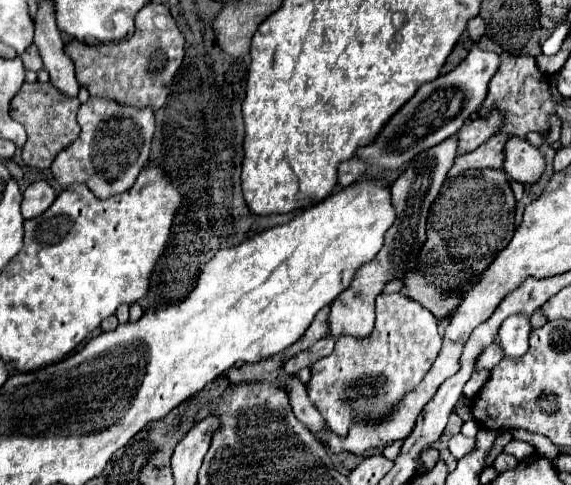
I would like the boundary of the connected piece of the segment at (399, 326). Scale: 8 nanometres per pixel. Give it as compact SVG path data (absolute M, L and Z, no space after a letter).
M401 292L395 294L379 294L377 308L375 308L375 328L367 338L351 338L351 336L339 336L335 342L335 350L315 362L311 366L311 380L307 384L307 396L313 402L313 406L323 416L327 428L331 428L339 436L347 436L349 426L353 422L379 422L387 416L391 416L403 396L419 386L431 364L435 362L437 354L441 350L441 336L437 332L437 320L435 316L423 308L421 304L413 302Z

